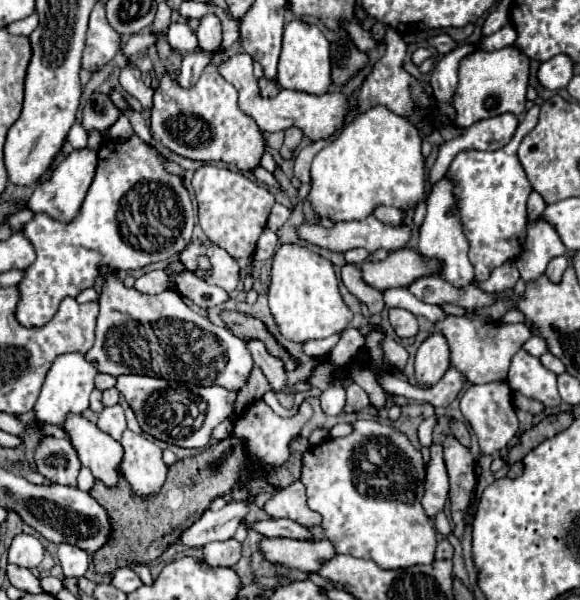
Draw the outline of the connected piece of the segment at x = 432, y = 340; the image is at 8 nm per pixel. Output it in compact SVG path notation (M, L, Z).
M432 333L418 347L416 353L416 379L422 387L430 387L442 379L442 375L450 369L450 347L442 333Z

